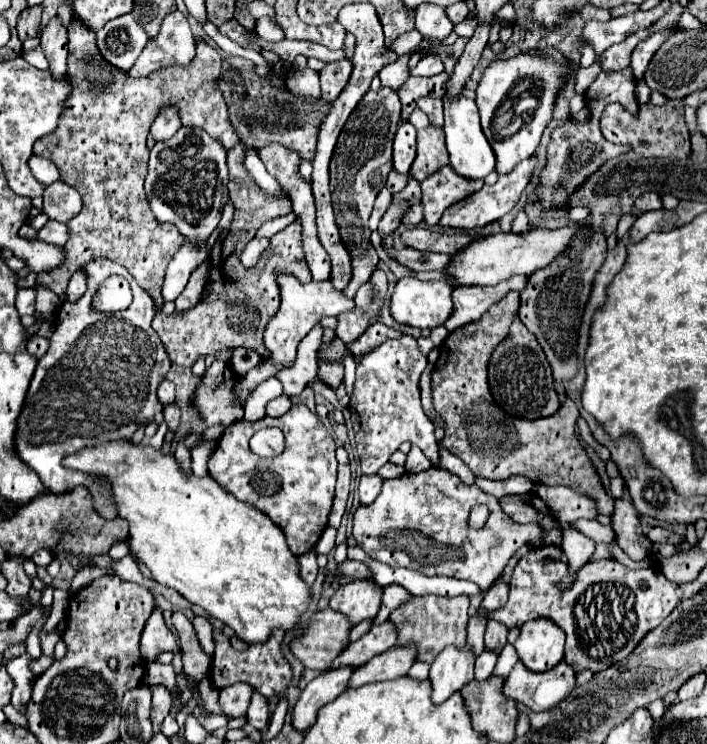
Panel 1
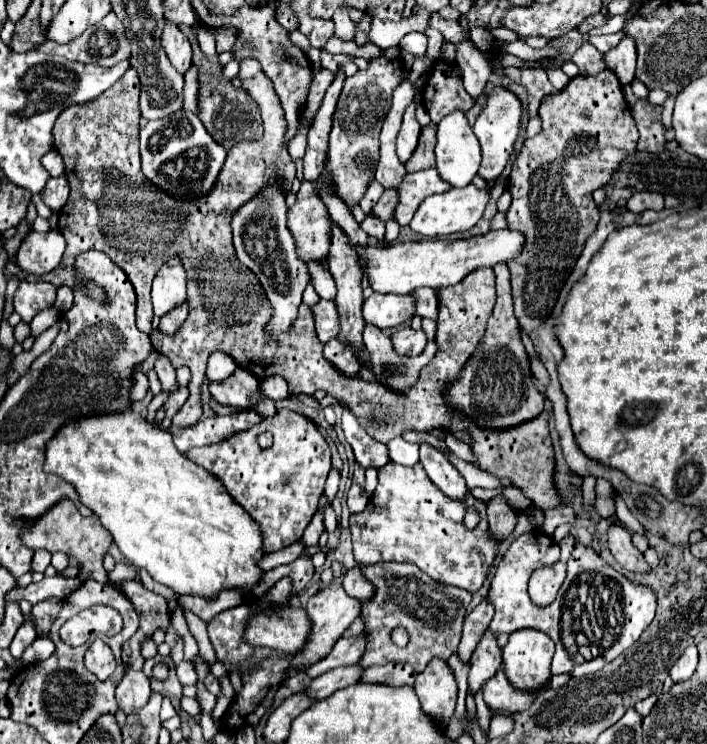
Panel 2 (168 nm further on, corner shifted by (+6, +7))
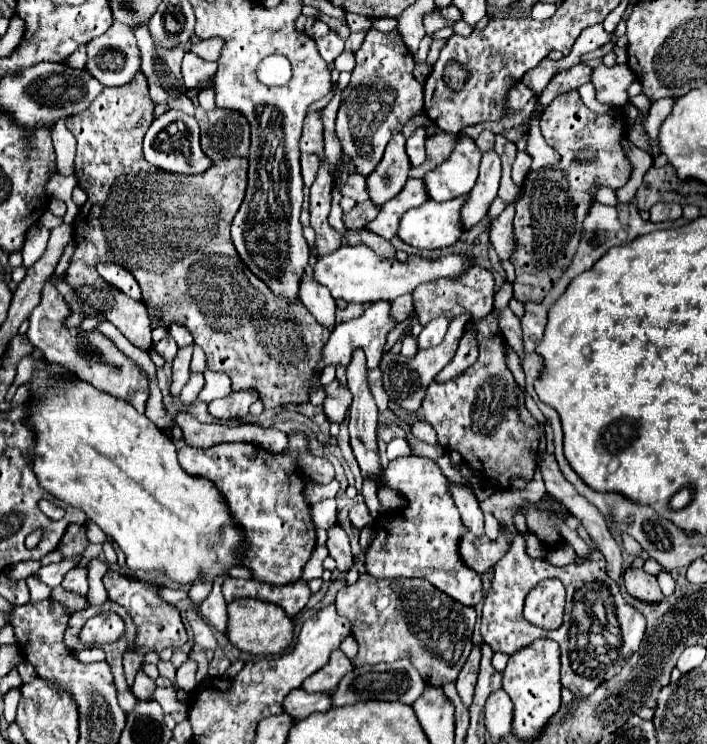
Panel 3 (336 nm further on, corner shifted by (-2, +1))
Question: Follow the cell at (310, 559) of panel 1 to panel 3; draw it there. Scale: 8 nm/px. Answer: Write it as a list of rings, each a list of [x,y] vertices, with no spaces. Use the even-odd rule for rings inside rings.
[[[216,580],[216,584],[212,584],[210,596],[200,604],[200,616],[208,624],[212,624],[222,636],[228,636],[228,612],[226,612],[226,602],[222,598],[220,586],[222,580]]]

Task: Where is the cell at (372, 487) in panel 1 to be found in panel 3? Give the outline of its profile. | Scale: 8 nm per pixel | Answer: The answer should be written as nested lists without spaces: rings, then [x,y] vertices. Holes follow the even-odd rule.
[[[356,502],[356,504],[350,508],[350,522],[352,522],[356,528],[364,528],[366,524],[372,522],[372,514],[370,514],[366,502]]]

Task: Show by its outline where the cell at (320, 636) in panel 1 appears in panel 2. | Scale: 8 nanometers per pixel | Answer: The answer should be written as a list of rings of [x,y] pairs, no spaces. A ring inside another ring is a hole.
[[[276,606],[264,614],[252,614],[244,630],[244,640],[250,646],[268,646],[280,654],[294,656],[306,644],[310,620],[304,608]]]

